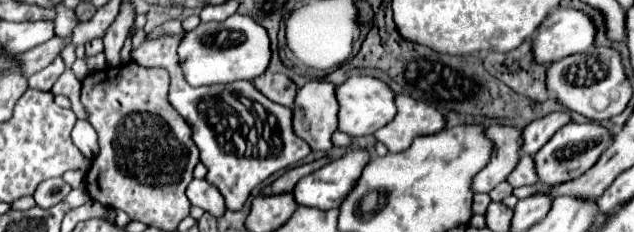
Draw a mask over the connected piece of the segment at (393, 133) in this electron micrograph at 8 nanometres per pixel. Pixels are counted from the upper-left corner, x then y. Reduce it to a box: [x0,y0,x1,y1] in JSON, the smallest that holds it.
[375,95,443,153]

